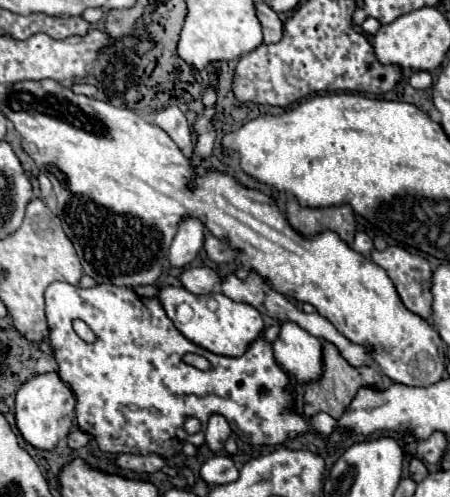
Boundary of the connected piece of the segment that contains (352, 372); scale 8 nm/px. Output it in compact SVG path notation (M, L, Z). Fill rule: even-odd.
M323 341L323 375L317 379L317 381L309 381L305 385L305 415L311 417L319 411L325 411L329 413L331 417L341 417L343 411L349 407L351 399L355 397L357 389L359 387L365 387L365 385L371 385L371 387L383 387L385 383L385 377L383 373L373 365L373 367L351 367L341 355L339 355L339 349L333 345L333 343L327 343Z

